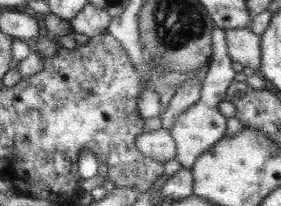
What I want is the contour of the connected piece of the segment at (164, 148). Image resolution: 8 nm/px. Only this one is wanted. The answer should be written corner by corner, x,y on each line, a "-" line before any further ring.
165,129
145,131
135,137
136,148
145,157
163,163
175,157
175,144
171,135

